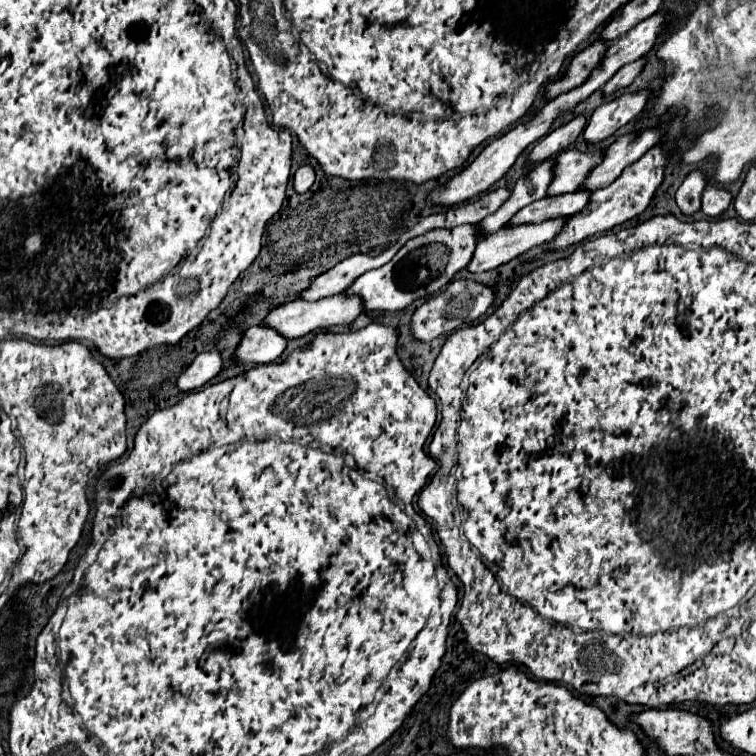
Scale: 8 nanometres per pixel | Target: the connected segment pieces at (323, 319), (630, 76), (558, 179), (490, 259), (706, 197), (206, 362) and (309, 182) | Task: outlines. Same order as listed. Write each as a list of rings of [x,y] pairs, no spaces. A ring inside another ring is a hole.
[[[341,294],[335,296],[327,296],[327,298],[319,298],[313,302],[301,302],[301,300],[291,300],[285,304],[275,306],[261,322],[261,326],[275,330],[279,336],[285,338],[297,338],[297,336],[305,336],[305,334],[313,334],[317,330],[325,330],[327,326],[333,324],[351,324],[359,314],[361,314],[361,300],[359,298],[345,298]]]
[[[643,56],[643,58],[635,60],[635,62],[625,64],[623,68],[619,68],[619,70],[609,78],[609,82],[603,86],[603,94],[613,94],[615,90],[619,90],[619,88],[623,88],[623,86],[629,86],[629,84],[641,74],[641,70],[645,68],[645,64],[647,64],[647,58]]]
[[[567,148],[557,156],[557,168],[555,168],[555,180],[549,186],[547,194],[565,194],[577,190],[589,172],[597,166],[597,162],[603,162],[607,150],[597,150],[597,154],[585,154],[575,148]]]
[[[557,216],[543,222],[527,222],[513,226],[509,230],[501,228],[499,234],[491,234],[483,242],[477,244],[473,262],[467,266],[471,272],[483,272],[497,268],[503,262],[509,262],[511,258],[527,252],[529,248],[553,240],[567,224],[571,216]]]
[[[707,186],[707,190],[703,192],[703,198],[701,198],[701,210],[709,218],[715,218],[727,210],[727,206],[731,204],[731,198],[733,196],[729,190],[717,188],[717,186]]]
[[[201,352],[195,356],[195,360],[177,376],[175,384],[179,390],[195,390],[207,384],[213,376],[217,376],[223,370],[225,362],[221,360],[219,352]]]
[[[301,166],[293,176],[293,188],[299,194],[307,192],[313,186],[313,182],[315,182],[315,172],[311,166]]]

